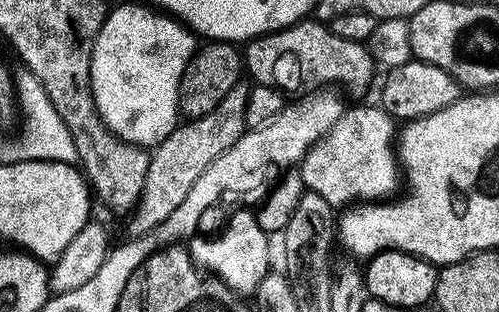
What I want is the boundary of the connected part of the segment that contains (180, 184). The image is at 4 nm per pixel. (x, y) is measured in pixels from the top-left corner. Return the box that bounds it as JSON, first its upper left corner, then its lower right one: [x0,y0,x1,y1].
[126,82,248,236]

